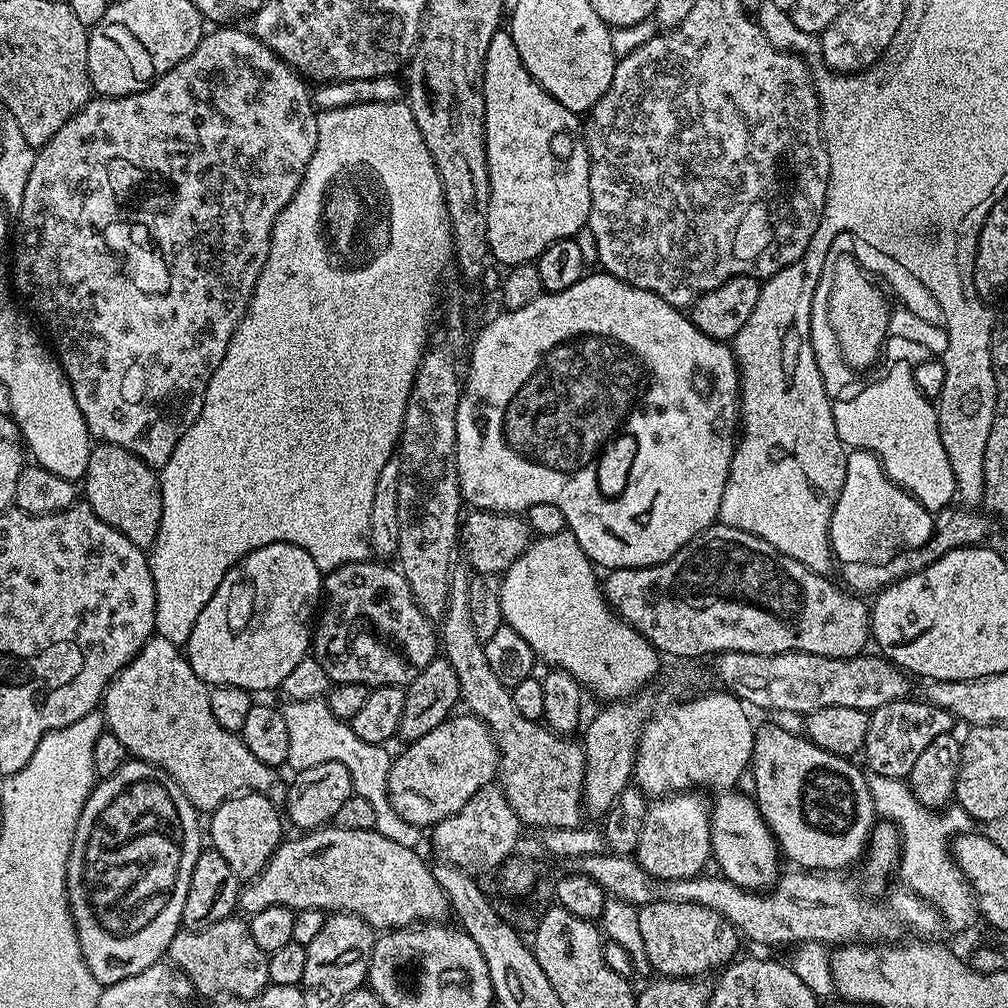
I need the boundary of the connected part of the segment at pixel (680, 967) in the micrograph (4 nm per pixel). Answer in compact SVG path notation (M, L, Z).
M654 902L645 904L638 911L638 931L646 946L646 958L653 973L660 976L703 977L711 968L723 969L737 955L742 937L736 927L722 914L710 910L710 906L698 906L694 902Z

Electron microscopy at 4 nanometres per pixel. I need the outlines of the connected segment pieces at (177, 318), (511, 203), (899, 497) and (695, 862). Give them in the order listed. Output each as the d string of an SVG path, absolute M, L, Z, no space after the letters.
M220 26L217 27L220 28L217 32L209 31L198 42L194 54L182 58L182 62L178 62L178 66L174 66L174 70L162 74L162 78L155 80L146 90L131 92L129 96L106 96L89 100L85 108L78 110L78 114L74 114L74 118L70 118L70 122L66 122L66 126L62 126L62 130L58 130L58 134L54 134L54 138L50 138L50 142L46 142L37 151L34 158L34 170L30 170L30 179L26 181L26 194L22 194L22 202L18 209L20 217L17 220L15 217L14 220L14 251L10 256L11 283L14 285L19 299L25 305L28 303L40 315L41 322L48 327L49 337L47 336L47 339L54 345L54 351L62 370L74 390L74 402L78 402L78 410L82 410L82 418L86 418L89 436L93 441L101 444L113 444L130 450L130 454L134 454L142 462L149 464L153 470L164 468L166 462L170 462L170 454L174 454L182 434L186 434L186 430L190 426L194 426L198 414L202 414L206 386L210 382L214 370L218 370L218 366L226 354L226 346L230 346L230 338L234 334L238 322L246 314L248 299L252 297L252 291L258 282L258 274L262 274L262 266L266 266L266 258L270 250L270 234L274 222L278 218L278 214L290 202L290 198L294 198L294 194L310 166L310 158L314 158L314 150L318 146L318 109L312 102L312 92L304 77L296 73L282 58L278 58L278 54L274 54L274 50L270 50L270 46L266 46L259 38L253 36L251 31L244 29L243 32L240 28L232 27L236 26Z
M501 30L494 34L490 42L490 50L486 54L484 63L484 145L486 146L486 166L490 178L490 206L488 207L488 250L493 261L503 266L513 264L527 264L534 262L550 246L559 240L573 239L588 223L588 216L592 213L592 199L590 198L590 162L588 150L582 139L581 119L574 115L562 102L554 99L545 88L533 78L526 66L522 66L522 58L518 58L518 46L514 46L511 31Z
M853 449L846 458L846 476L828 527L833 557L843 565L850 562L885 564L900 551L925 545L934 533L936 520L933 513L895 484L873 453Z
M689 790L679 794L669 794L655 802L649 803L648 813L642 826L642 838L638 838L638 846L634 853L646 874L659 880L678 880L682 876L699 876L703 873L704 863L712 855L710 842L710 808L699 800L695 791Z

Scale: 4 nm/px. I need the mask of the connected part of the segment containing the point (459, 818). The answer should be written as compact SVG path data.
M493 782L482 786L462 810L450 814L431 829L432 844L441 861L465 868L467 872L481 874L487 868L499 869L504 861L513 855L516 843L520 840L522 825L514 814L510 802L506 802L504 791L499 783Z

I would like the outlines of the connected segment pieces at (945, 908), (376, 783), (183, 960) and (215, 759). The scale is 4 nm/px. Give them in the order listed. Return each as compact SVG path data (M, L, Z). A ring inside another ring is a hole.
M871 773L867 777L877 815L895 824L900 837L896 874L901 878L901 885L935 908L946 930L960 932L974 925L976 920L978 922L978 905L971 885L952 859L950 849L950 839L976 830L974 819L955 802L949 803L942 814L937 809L926 807L914 798L911 788L903 779Z
M327 699L290 700L283 705L282 711L286 718L286 730L290 733L287 767L301 772L310 766L318 766L318 762L342 762L346 770L350 770L353 793L366 798L366 802L374 806L375 832L382 834L382 838L399 842L401 846L416 848L422 836L421 829L406 822L406 818L402 818L390 802L388 775L392 769L393 753L388 753L387 747L362 742L362 738L354 734L349 721L339 720L334 718L334 714L330 714Z
M235 915L227 916L222 922L214 922L214 926L206 926L201 932L181 930L170 942L167 959L188 975L188 980L199 995L200 992L204 996L220 992L216 994L252 1002L270 982L268 953L254 942L248 920L236 919Z
M153 635L104 692L102 711L107 731L112 732L122 746L126 746L129 757L145 760L147 764L154 764L163 770L167 776L172 776L197 813L211 814L222 801L239 796L241 792L263 792L270 794L273 801L283 801L286 788L283 783L276 784L277 769L266 766L266 762L258 762L258 758L246 750L237 733L222 730L222 726L214 722L208 689L209 685L194 674L187 655L177 645Z

